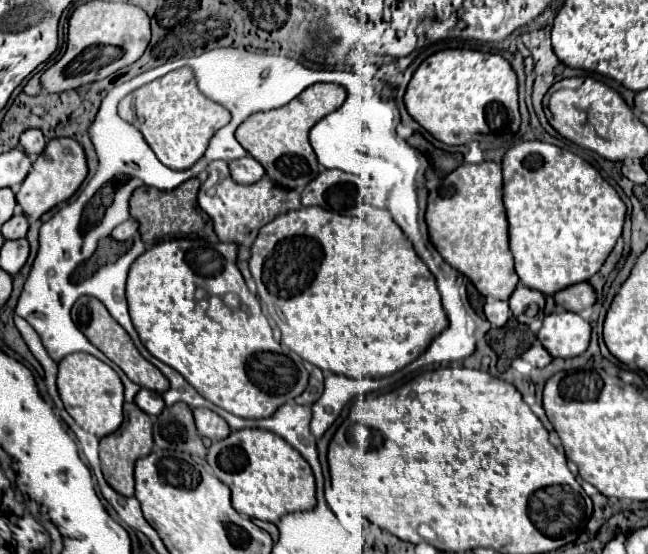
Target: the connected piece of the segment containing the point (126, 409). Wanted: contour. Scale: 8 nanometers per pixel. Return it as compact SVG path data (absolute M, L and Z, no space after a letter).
M127 402L123 406L123 414L125 414L125 420L119 426L119 430L115 430L109 436L103 436L103 440L99 442L99 458L101 458L101 470L103 470L107 484L121 496L133 496L133 492L135 492L135 482L133 482L135 460L139 460L141 456L147 456L153 448L151 418L145 412L141 412L133 402Z

